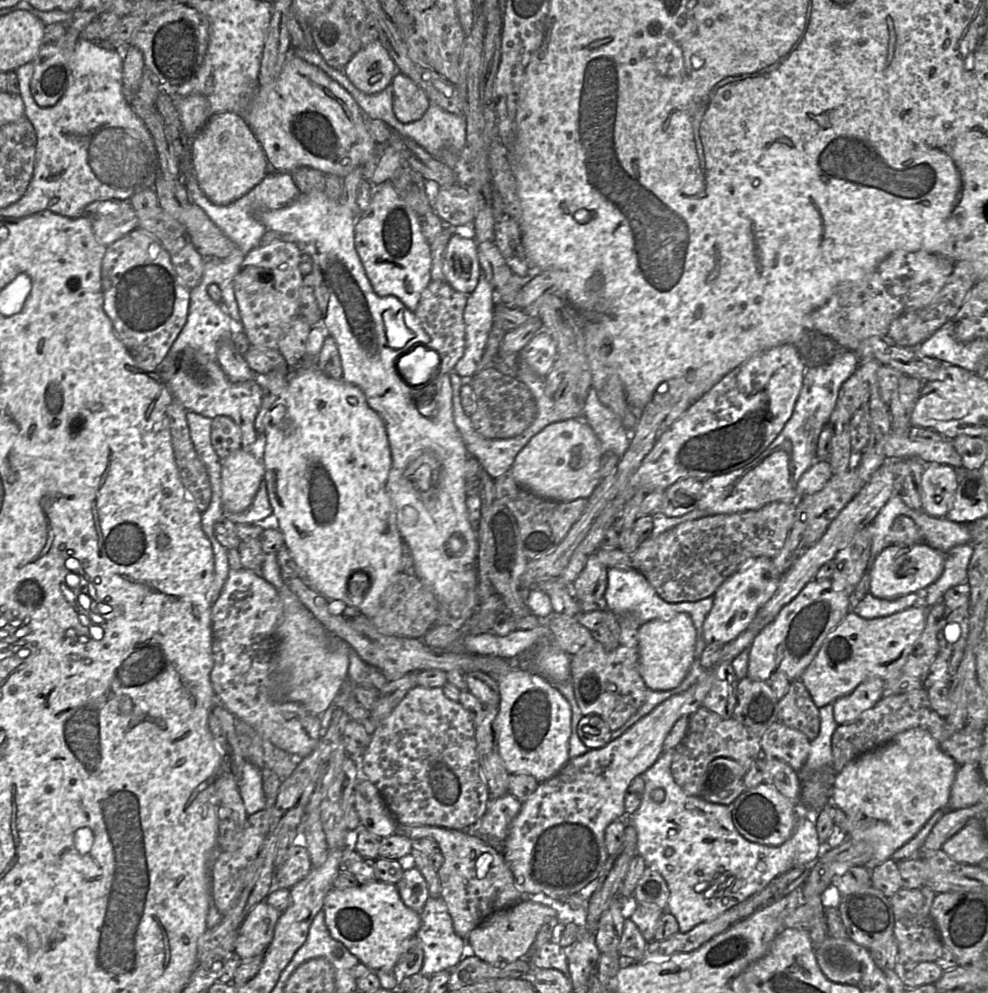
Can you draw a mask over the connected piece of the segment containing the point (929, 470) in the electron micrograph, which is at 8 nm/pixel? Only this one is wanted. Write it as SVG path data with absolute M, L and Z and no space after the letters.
M926 464L921 479L923 510L932 517L945 517L951 510L958 478L954 467L947 464Z

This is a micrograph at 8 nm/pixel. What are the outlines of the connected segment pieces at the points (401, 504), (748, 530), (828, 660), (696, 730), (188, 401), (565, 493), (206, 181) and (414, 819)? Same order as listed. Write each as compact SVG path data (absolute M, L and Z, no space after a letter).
M324 191L322 192L317 192L317 193L312 193L312 194L301 194L290 204L286 205L285 207L281 208L281 209L277 209L277 210L270 210L270 211L266 211L264 213L262 213L260 215L260 220L261 222L264 224L264 226L267 228L267 230L271 230L276 232L279 235L279 239L283 240L283 241L289 241L289 242L293 242L294 244L296 244L296 246L299 248L299 250L301 251L301 253L306 253L308 255L311 256L312 261L313 261L313 269L312 269L312 275L314 277L314 292L315 292L315 298L317 301L317 305L318 308L322 314L322 320L324 322L324 328L327 332L328 335L330 335L331 337L333 337L337 343L337 347L338 347L338 351L339 351L339 355L340 355L340 359L341 359L341 364L342 364L342 379L350 384L353 384L355 386L357 386L358 388L360 388L362 390L362 392L364 393L367 403L369 405L369 407L374 410L376 413L378 413L378 415L382 418L382 420L384 421L385 424L385 428L386 428L386 432L387 432L387 436L388 436L388 441L389 441L389 445L390 445L390 449L391 449L391 468L389 470L389 474L388 474L388 479L387 479L387 484L388 484L388 492L390 494L391 497L391 501L395 507L396 510L396 520L397 520L397 528L398 531L401 535L402 541L404 543L404 545L406 546L406 548L409 550L412 558L413 558L413 562L414 562L414 574L419 578L419 580L425 585L427 586L435 595L439 605L441 606L441 608L446 609L451 615L453 616L459 616L461 611L475 611L477 610L478 607L478 599L477 599L477 585L478 585L478 579L479 579L479 571L478 571L478 555L479 555L479 544L478 544L478 540L476 537L476 532L477 530L474 530L474 528L471 526L470 521L468 519L468 513L467 513L467 508L466 508L466 492L465 492L465 484L467 482L466 477L465 477L465 467L466 467L466 462L468 460L468 452L467 449L465 447L465 444L462 440L462 437L454 423L454 417L453 417L453 404L452 404L452 386L451 386L451 381L450 381L450 375L446 374L444 366L445 363L440 363L438 365L437 368L437 372L436 375L434 376L434 378L431 378L431 380L429 382L426 383L422 383L422 384L415 384L412 383L411 380L407 380L405 379L398 371L397 368L397 361L399 360L399 358L406 352L408 352L409 350L411 350L413 347L418 346L418 345L423 345L428 347L430 338L428 336L428 334L424 331L424 329L422 328L419 320L417 319L417 317L415 316L415 314L408 310L404 304L395 296L385 296L385 297L380 297L378 296L372 286L371 283L369 281L369 279L366 276L365 270L363 268L363 265L361 263L361 260L357 254L357 251L355 249L355 245L354 245L354 228L355 228L355 223L356 223L356 218L358 217L360 213L357 210L357 202L356 202L356 212L353 212L351 209L341 205L339 202L334 202L332 200L330 200L327 195L325 194Z
M775 501L757 510L732 514L706 515L683 522L657 537L649 537L632 553L621 549L598 548L599 561L608 569L634 570L643 574L657 594L666 602L693 602L713 596L718 587L732 574L757 557L775 557L783 548L795 521L796 503Z
M917 604L889 617L864 619L848 612L824 640L817 655L800 677L815 705L822 708L851 693L859 684L877 677L884 682L900 676L924 628L930 607Z
M701 706L688 723L686 735L675 748L671 773L676 783L692 796L698 796L706 779L709 764L717 758L732 759L739 763L744 774L753 762L762 756L760 736L751 732L734 718L723 719L715 712Z
M186 351L172 370L160 367L159 373L165 379L173 398L177 399L187 411L215 418L225 415L234 420L241 431L242 448L247 449L257 439L255 420L262 402L262 387L255 376L243 382L231 381L223 372L217 359Z
M584 419L554 422L536 434L516 456L511 471L516 482L532 494L546 500L588 499L600 479L603 448Z
M233 112L214 114L191 143L193 174L206 197L225 206L240 199L257 186L271 167L248 122Z
M415 685L376 727L369 747L358 760L361 775L369 779L384 799L398 825L433 826L464 831L484 815L490 793L481 774L475 724L468 712L447 698L442 687Z

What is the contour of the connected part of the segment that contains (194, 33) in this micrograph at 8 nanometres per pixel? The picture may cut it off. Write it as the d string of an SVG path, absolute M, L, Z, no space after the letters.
M176 2L170 9L154 16L141 26L130 39L129 44L142 52L145 67L158 78L162 86L179 86L190 80L201 66L209 40L208 18L190 5Z

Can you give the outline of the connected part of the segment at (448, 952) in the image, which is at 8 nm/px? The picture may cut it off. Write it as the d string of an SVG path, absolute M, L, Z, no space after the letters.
M429 897L420 912L421 926L415 935L423 949L423 964L418 976L432 977L443 971L454 969L461 959L473 955L473 950L454 930L452 918L442 898Z

